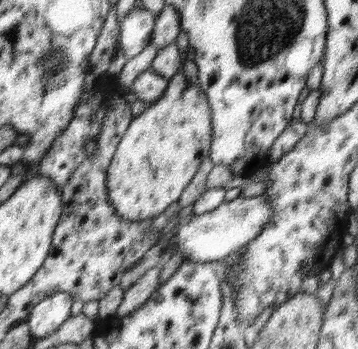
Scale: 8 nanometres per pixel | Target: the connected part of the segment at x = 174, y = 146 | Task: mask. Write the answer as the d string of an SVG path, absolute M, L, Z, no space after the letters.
M179 71L168 79L167 89L163 91L163 95L159 97L158 100L155 100L152 104L147 106L147 109L143 111L141 115L134 117L129 124L129 127L126 129L126 132L122 135L118 146L116 147L115 153L113 154L110 166L108 167L107 172L107 201L109 205L115 209L115 215L121 219L121 221L143 221L148 220L151 217L157 217L169 207L173 205L181 197L183 191L189 185L189 182L193 179L193 176L197 173L201 161L207 159L210 156L210 145L212 142L212 113L209 105L209 100L205 93L202 92L202 89L199 85L194 84L190 79L184 74L183 71Z

